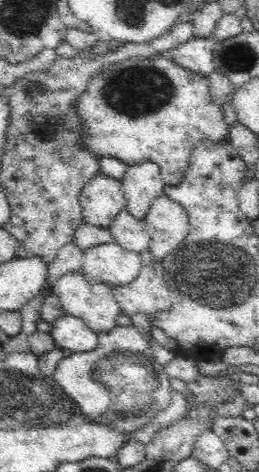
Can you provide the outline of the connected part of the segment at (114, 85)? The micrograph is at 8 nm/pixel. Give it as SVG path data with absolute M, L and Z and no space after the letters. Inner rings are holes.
M165 55L153 57L128 58L96 74L78 101L78 111L82 111L81 123L90 127L86 136L86 147L98 151L102 157L120 160L126 166L134 166L143 161L154 161L160 169L165 185L178 185L184 181L186 170L190 167L190 155L197 149L198 142L225 142L229 127L223 118L221 106L209 88L209 80L193 71L176 65Z

